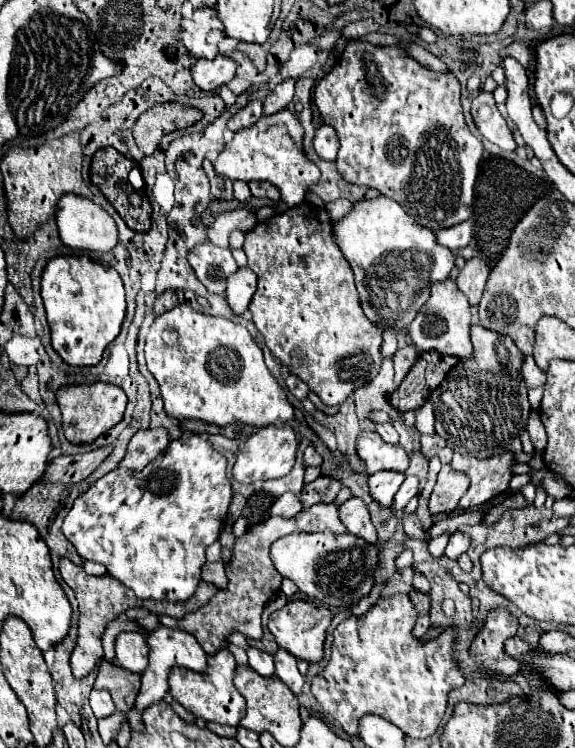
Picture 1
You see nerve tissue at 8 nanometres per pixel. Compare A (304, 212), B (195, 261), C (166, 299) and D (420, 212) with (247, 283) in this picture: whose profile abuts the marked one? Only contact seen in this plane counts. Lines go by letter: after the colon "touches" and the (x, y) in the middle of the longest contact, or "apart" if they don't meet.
A: touches (256, 284)
B: touches (227, 278)
C: apart
D: apart

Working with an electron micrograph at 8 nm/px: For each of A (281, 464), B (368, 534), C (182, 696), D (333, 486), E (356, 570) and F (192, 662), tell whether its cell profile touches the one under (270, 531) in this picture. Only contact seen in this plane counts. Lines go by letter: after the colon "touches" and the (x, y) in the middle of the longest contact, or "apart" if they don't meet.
A: apart
B: touches (341, 520)
C: touches (217, 650)
D: touches (318, 503)
E: touches (292, 533)
F: touches (195, 639)

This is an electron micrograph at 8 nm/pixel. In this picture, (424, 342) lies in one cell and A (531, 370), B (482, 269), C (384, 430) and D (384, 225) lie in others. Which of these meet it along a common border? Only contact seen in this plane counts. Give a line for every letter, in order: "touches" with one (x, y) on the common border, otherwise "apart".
A: apart
B: touches (463, 292)
C: apart
D: touches (426, 299)

